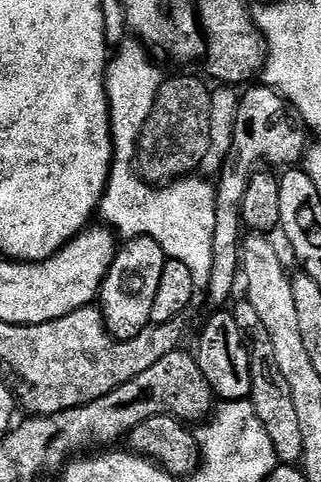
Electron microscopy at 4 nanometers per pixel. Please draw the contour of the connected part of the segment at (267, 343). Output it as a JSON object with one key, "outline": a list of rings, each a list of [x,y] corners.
{"outline":[[[245,300],[235,301],[232,313],[236,324],[246,335],[250,347],[250,375],[252,388],[248,401],[256,408],[256,416],[260,416],[260,424],[264,424],[264,432],[268,432],[268,440],[272,440],[272,448],[276,452],[279,463],[298,464],[304,452],[304,435],[300,432],[300,423],[296,420],[296,407],[292,401],[292,391],[288,389],[288,380],[280,372],[276,364],[276,352],[272,352],[272,340],[268,336],[268,328],[260,321],[256,308]]]}

